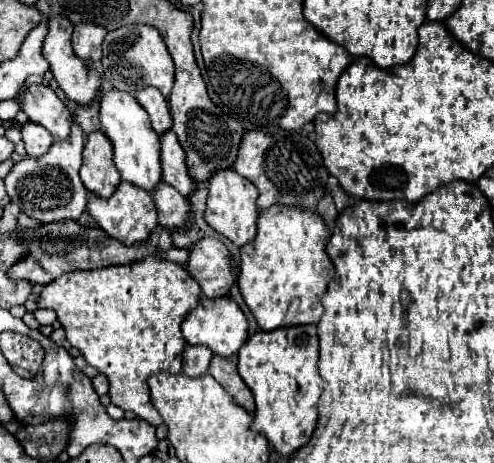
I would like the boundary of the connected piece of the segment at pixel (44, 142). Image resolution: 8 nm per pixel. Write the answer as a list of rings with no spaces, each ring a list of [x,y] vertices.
[[[26,122],[20,132],[22,132],[22,140],[26,144],[28,156],[34,156],[34,158],[44,156],[44,152],[48,152],[50,144],[54,142],[52,134],[44,126],[40,126],[40,124]]]

